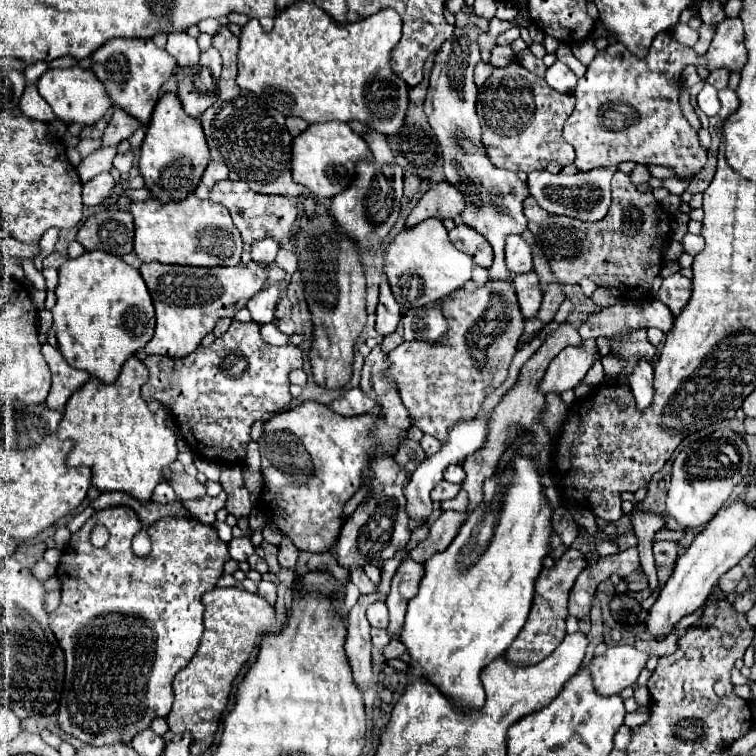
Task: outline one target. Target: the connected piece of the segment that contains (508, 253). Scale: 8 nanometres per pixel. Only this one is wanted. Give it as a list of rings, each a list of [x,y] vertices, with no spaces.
[[[509,235],[505,245],[505,261],[511,273],[529,273],[533,271],[531,247],[523,241],[521,235]]]

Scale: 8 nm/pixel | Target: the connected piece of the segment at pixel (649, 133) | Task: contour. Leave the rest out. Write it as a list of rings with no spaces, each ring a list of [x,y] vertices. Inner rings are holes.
[[[726,17],[717,25],[709,50],[701,57],[691,47],[677,43],[669,33],[659,33],[653,39],[645,59],[637,59],[623,43],[611,43],[599,51],[577,83],[573,93],[577,103],[563,127],[565,141],[575,147],[577,169],[589,171],[635,161],[641,165],[673,167],[679,177],[697,175],[707,161],[707,151],[699,145],[697,131],[687,123],[679,107],[681,71],[687,65],[702,66],[709,71],[713,67],[741,71],[747,59],[743,41],[743,21],[739,17]]]

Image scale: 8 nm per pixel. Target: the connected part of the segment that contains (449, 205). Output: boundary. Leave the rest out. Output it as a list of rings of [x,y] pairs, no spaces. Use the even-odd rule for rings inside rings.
[[[439,183],[437,187],[431,187],[415,205],[415,209],[409,213],[405,229],[411,229],[431,217],[437,217],[441,221],[455,219],[463,211],[463,203],[465,203],[463,195],[453,185]]]

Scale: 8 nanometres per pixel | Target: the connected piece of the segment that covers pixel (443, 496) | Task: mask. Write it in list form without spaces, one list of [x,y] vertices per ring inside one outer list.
[[[441,481],[433,491],[431,491],[431,499],[433,501],[447,501],[447,499],[453,499],[457,493],[459,493],[461,485],[457,483],[449,483],[449,481]]]

